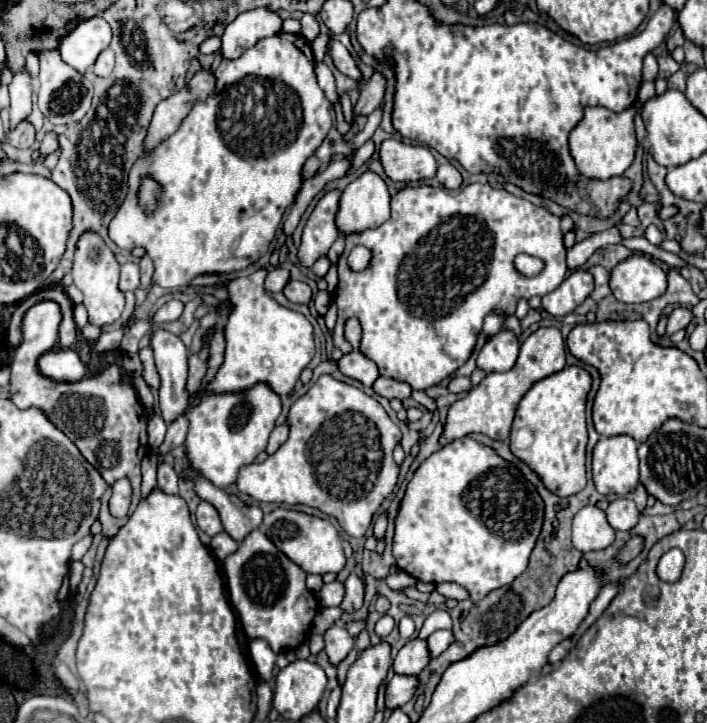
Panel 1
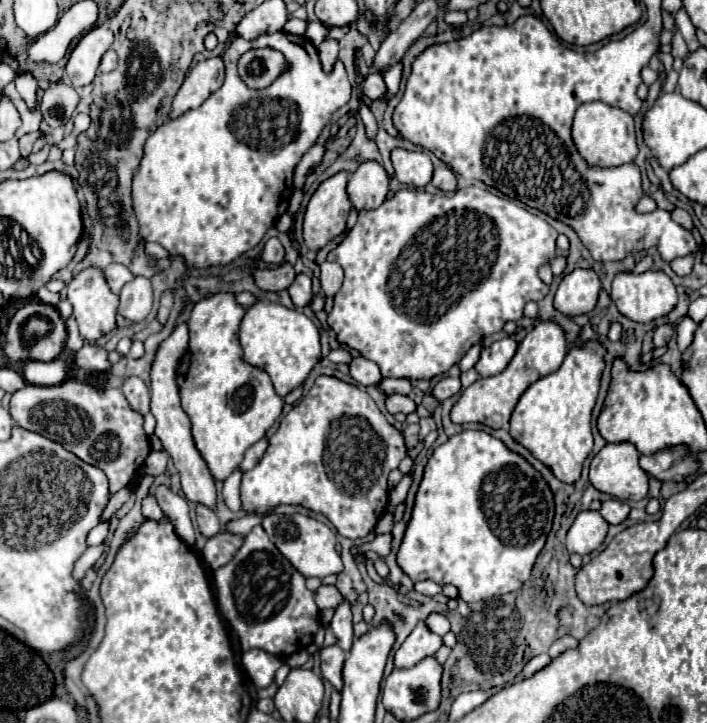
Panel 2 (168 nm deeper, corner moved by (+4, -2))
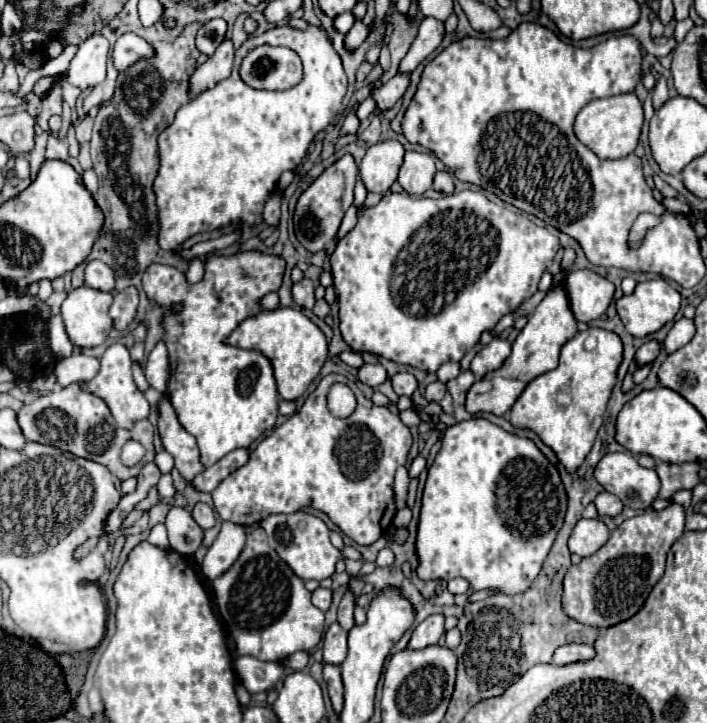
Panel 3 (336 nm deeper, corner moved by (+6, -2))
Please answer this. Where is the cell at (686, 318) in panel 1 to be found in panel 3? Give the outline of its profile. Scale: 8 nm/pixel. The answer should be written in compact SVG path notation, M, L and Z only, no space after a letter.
M650 340L650 342L642 344L642 346L636 350L634 360L636 360L636 364L638 364L638 366L646 366L646 364L654 362L658 354L660 354L660 344L658 344L656 340Z

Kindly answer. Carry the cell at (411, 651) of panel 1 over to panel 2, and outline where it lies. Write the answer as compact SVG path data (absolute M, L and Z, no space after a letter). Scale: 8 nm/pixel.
M420 622L412 634L404 640L404 644L394 654L394 668L412 668L416 662L422 662L428 656L434 656L436 650L442 646L442 638L432 634L424 622Z

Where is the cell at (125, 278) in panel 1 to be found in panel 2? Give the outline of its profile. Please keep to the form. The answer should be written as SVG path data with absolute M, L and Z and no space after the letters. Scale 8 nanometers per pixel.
M122 264L106 266L104 268L104 276L106 276L106 282L108 282L108 286L110 286L110 290L114 294L120 294L122 286L134 278L134 274L126 266L122 266Z

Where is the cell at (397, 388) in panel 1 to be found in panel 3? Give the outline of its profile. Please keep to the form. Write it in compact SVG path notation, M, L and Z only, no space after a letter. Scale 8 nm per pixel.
M398 372L392 378L392 386L396 390L396 394L404 394L404 396L412 396L412 392L418 388L418 380L416 376L412 376L410 372Z

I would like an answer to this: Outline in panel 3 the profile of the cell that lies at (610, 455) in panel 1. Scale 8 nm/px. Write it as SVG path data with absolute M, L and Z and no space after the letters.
M630 452L606 454L598 462L594 476L606 492L618 496L624 506L634 510L650 508L660 490L656 470L640 466Z

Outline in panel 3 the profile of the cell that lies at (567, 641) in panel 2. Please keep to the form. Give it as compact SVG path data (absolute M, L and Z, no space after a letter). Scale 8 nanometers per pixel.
M566 644L554 652L554 664L566 666L570 662L586 662L594 658L594 648L586 644Z

